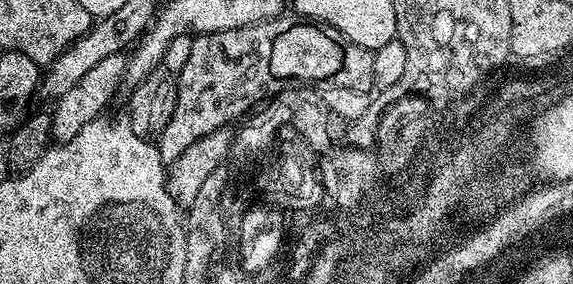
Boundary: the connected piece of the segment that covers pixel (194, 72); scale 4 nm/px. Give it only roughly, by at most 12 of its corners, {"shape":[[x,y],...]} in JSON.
{"shape":[[280,16],[192,37],[165,164],[275,90]]}

